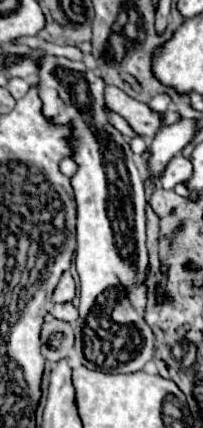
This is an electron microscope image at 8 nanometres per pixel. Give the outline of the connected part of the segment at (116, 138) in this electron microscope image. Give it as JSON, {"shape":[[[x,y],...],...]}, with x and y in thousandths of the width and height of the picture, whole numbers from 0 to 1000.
{"shape":[[[232,129],[192,161],[192,208],[212,236],[212,264],[271,287],[360,292],[360,371],[389,386],[389,400],[360,409],[350,432],[369,446],[379,474],[379,638],[399,661],[399,708],[389,745],[360,755],[369,769],[369,825],[389,843],[498,871],[586,876],[665,871],[754,839],[764,825],[764,783],[714,750],[714,708],[724,708],[724,661],[714,638],[734,624],[724,577],[714,577],[714,437],[685,395],[655,376],[655,353],[606,325],[606,315],[527,283],[507,264],[507,203],[498,180],[468,180],[419,147],[350,143],[320,133]]]}

